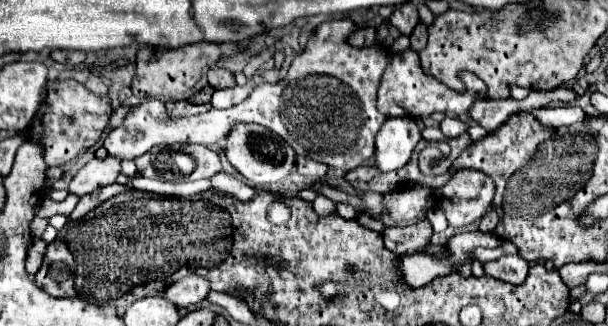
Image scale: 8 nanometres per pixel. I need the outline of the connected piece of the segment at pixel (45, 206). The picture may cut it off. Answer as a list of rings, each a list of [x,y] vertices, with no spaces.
[[[70,194],[64,202],[54,202],[50,198],[44,197],[35,207],[35,215],[40,218],[50,218],[50,216],[56,216],[56,214],[70,214],[76,204],[78,204],[78,196],[76,194]]]

